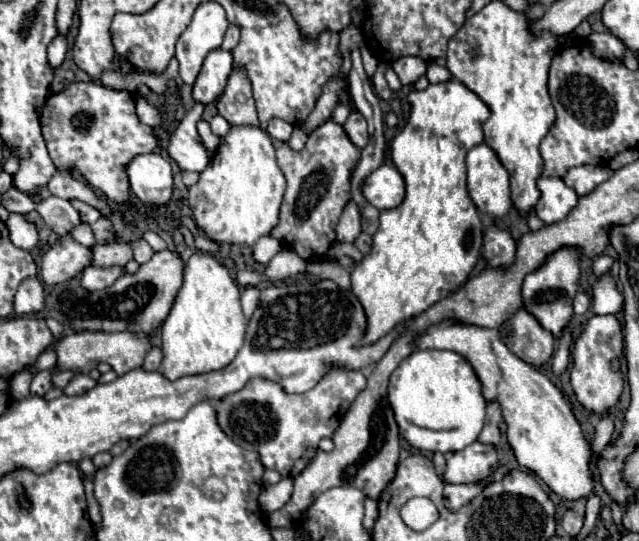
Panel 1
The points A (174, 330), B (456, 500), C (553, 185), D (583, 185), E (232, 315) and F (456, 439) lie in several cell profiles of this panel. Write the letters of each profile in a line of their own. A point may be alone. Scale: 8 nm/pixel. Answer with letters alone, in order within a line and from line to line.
A E
B
C
D
F

